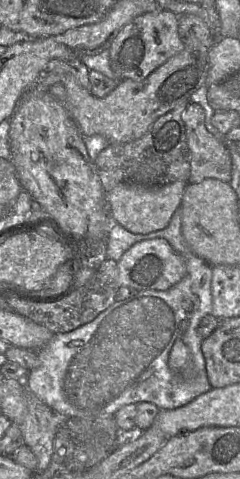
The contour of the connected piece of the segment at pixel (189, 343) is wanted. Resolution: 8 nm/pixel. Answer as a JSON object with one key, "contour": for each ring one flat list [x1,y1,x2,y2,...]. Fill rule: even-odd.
{"contour":[[178,207,167,227,148,234,135,234,126,230,112,218,112,227,107,236,107,259,119,261,122,255,135,243,163,238,185,261,186,274,167,290,143,290,123,301,115,301,94,320,70,332,54,334,47,344,37,351,39,366,29,371,25,378,27,388,44,404,68,418,86,418,114,415,129,404,149,402,160,410,182,407,212,387,208,381,205,359,202,354,202,339,198,325,202,318,212,312,212,266,195,255,181,231,182,211],[181,340,190,350,195,369,195,377,184,379,168,366,168,358,173,344]]}

